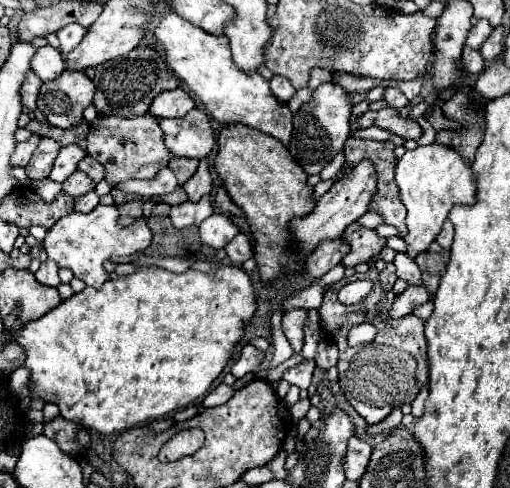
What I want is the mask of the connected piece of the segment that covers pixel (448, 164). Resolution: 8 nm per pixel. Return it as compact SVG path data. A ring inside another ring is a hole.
M425 145L415 151L407 151L395 169L395 183L403 205L407 207L407 255L415 259L421 251L427 251L429 245L439 235L443 221L447 219L453 205L473 205L475 203L475 183L471 167L459 157L457 151L445 145Z

